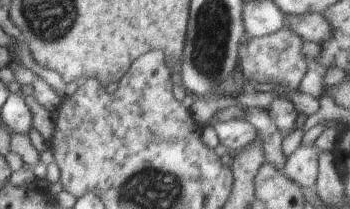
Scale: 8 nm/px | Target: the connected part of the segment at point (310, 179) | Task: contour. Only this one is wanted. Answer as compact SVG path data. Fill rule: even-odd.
M300 146L286 158L283 173L301 187L313 187L318 182L318 156L320 150Z

